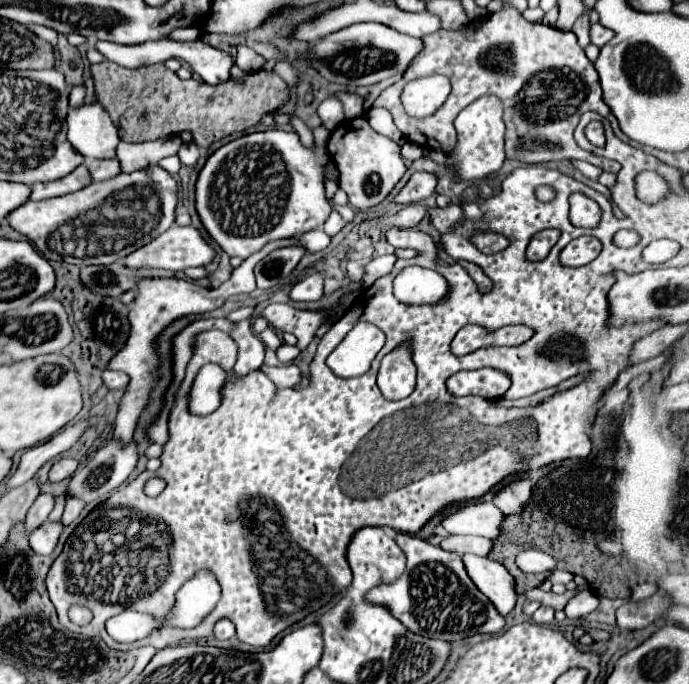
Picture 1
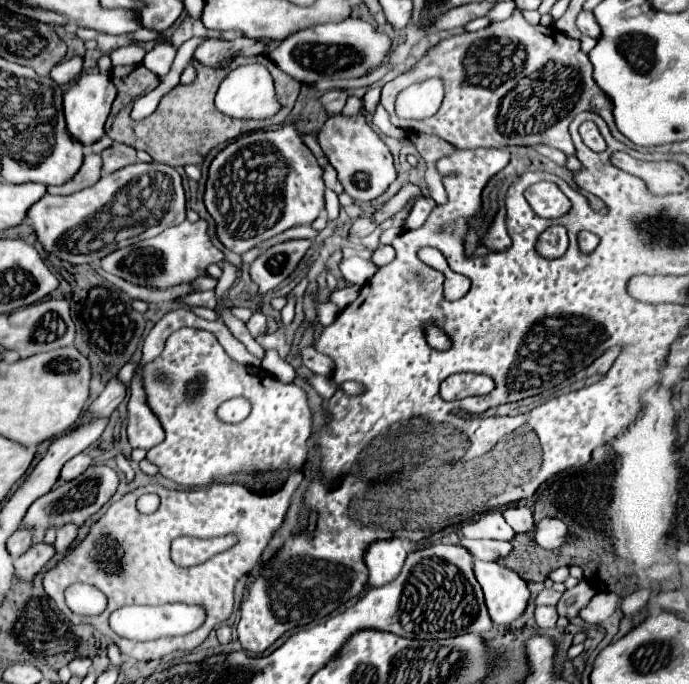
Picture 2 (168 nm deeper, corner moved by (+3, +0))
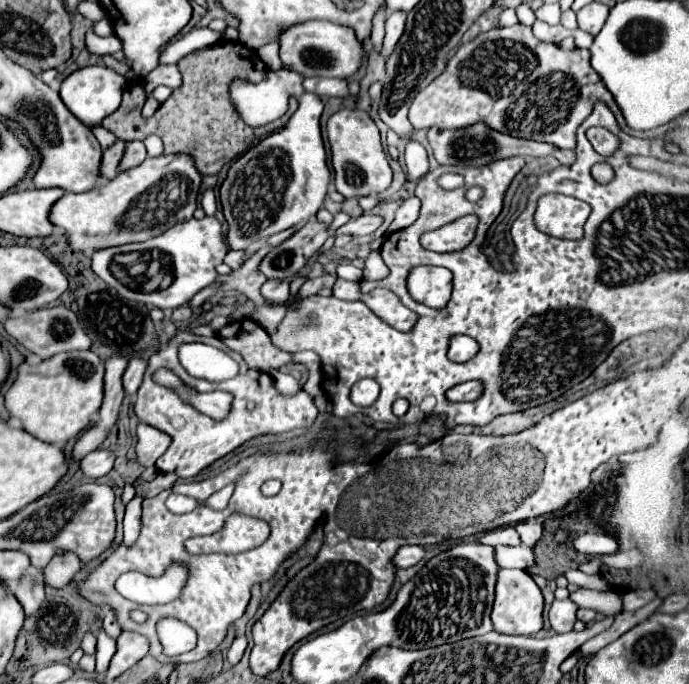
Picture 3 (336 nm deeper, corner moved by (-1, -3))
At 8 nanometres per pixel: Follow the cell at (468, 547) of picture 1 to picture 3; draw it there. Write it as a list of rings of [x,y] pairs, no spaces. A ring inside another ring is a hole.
[[[527,545],[519,547],[495,547],[495,561],[499,567],[513,567],[513,569],[529,569],[533,565],[533,549]]]

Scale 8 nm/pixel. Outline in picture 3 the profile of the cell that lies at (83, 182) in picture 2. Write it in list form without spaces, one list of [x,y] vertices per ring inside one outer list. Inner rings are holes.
[[[115,141],[105,153],[103,153],[103,159],[101,159],[101,167],[99,167],[99,177],[101,179],[113,179],[117,175],[117,165],[119,165],[119,159],[123,155],[123,149],[125,149],[125,143],[123,141]]]

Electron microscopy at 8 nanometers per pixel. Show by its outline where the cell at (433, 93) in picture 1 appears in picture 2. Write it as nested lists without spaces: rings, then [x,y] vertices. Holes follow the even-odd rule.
[[[425,80],[421,84],[413,84],[403,90],[397,98],[397,114],[401,118],[429,118],[439,110],[443,100],[443,82],[441,80]]]

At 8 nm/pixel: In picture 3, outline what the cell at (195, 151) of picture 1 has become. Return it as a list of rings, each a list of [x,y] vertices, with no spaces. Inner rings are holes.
[[[207,187],[207,189],[203,191],[201,207],[203,207],[203,211],[205,211],[207,215],[213,215],[213,213],[215,213],[217,205],[215,205],[215,195],[213,195],[213,189],[211,189],[211,187]]]

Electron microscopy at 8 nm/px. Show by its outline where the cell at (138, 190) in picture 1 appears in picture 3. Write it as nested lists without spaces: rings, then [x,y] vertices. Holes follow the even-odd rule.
[[[159,155],[147,157],[139,167],[119,173],[107,183],[101,183],[85,193],[65,193],[49,213],[55,227],[65,229],[67,243],[73,251],[91,255],[97,249],[117,247],[125,243],[147,241],[175,223],[191,219],[197,207],[201,175],[189,155]]]

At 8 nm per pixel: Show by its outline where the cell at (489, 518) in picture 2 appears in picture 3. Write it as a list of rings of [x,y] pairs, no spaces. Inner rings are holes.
[[[507,525],[507,527],[497,527],[493,531],[487,531],[479,537],[481,543],[485,545],[521,545],[519,541],[519,535],[515,531],[513,525]]]

